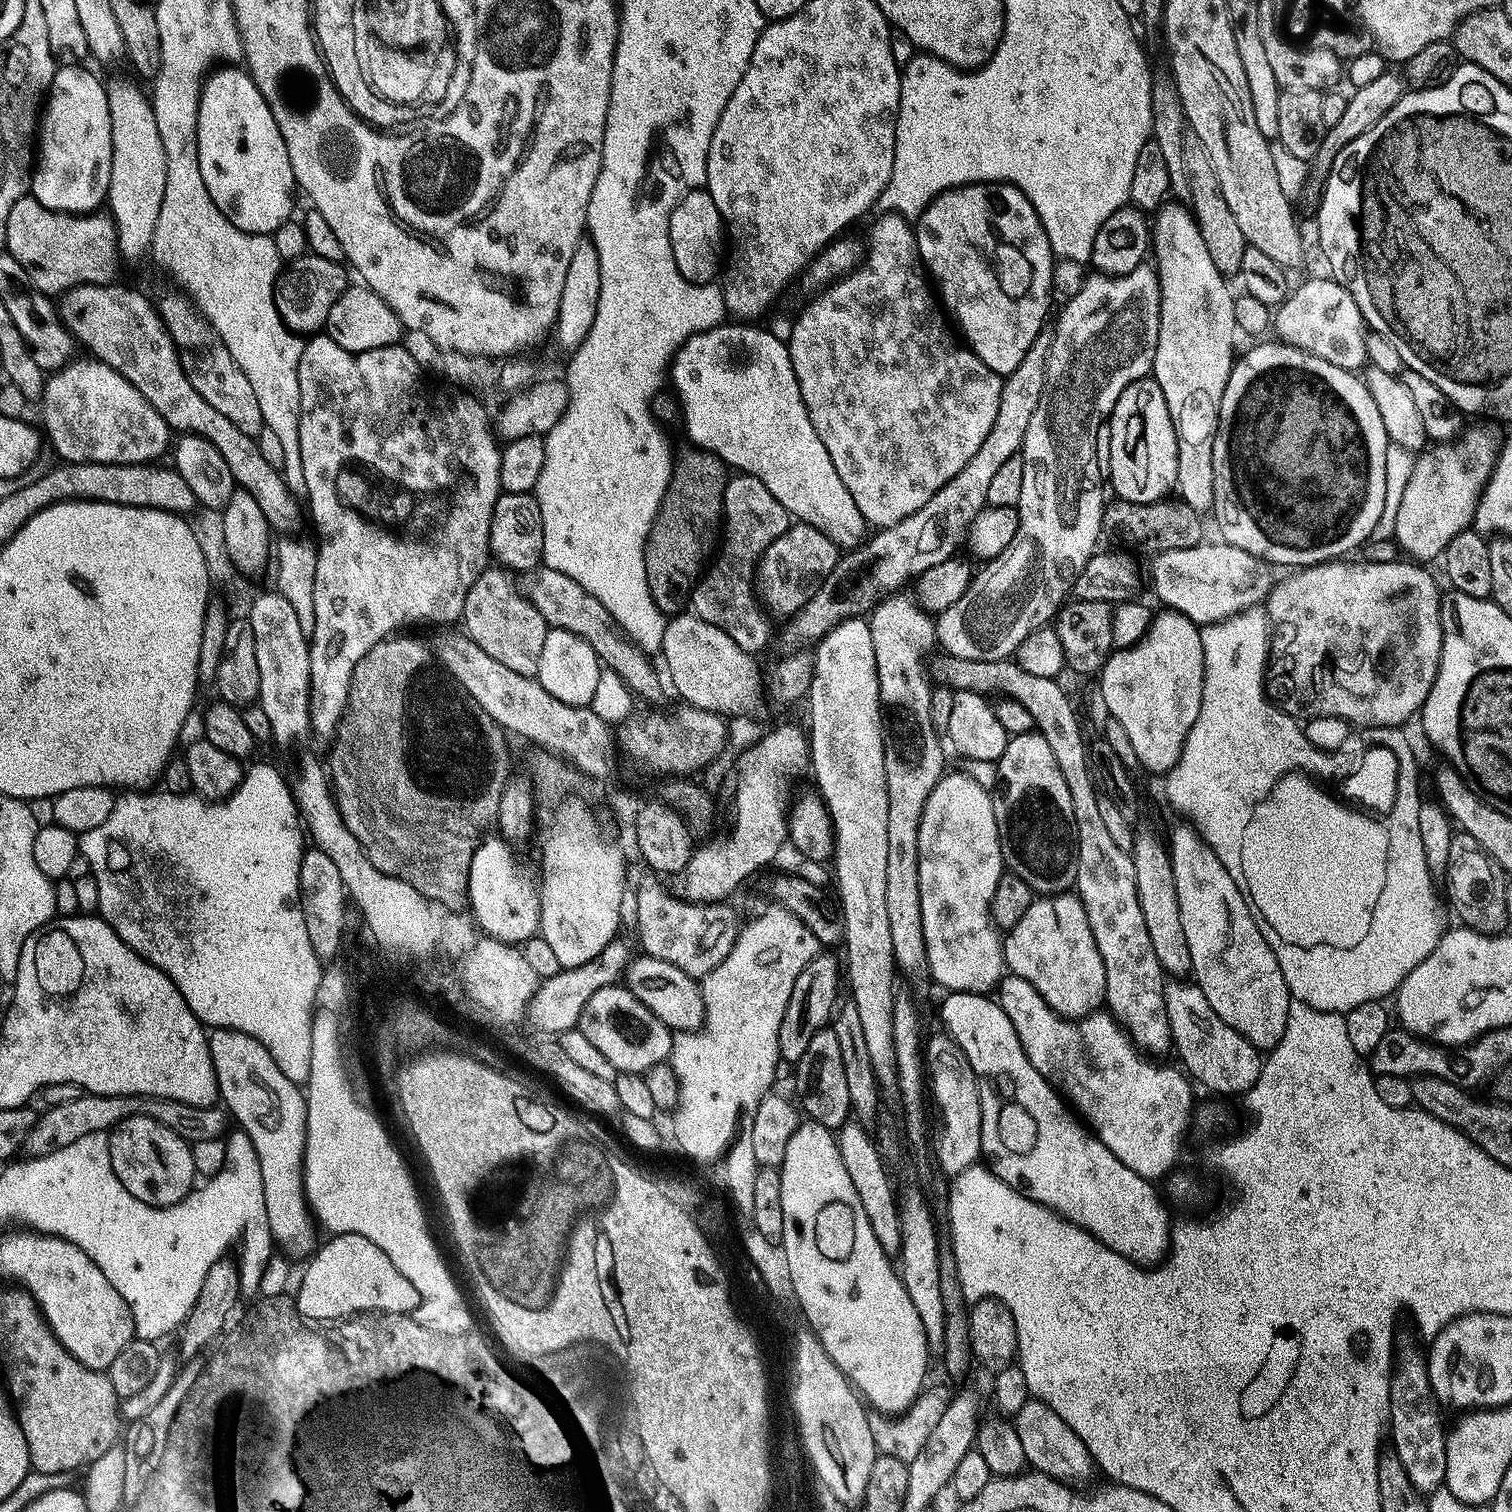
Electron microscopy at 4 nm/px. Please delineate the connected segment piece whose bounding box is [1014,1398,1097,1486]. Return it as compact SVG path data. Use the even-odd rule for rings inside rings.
M1039 1398L1028 1399L1026 1406L1018 1410L1014 1423L1018 1438L1022 1441L1022 1451L1035 1471L1073 1486L1084 1486L1080 1484L1086 1483L1092 1472L1097 1471L1082 1438L1078 1438L1078 1434L1074 1434L1074 1430L1070 1430L1070 1426L1066 1426L1066 1422L1062 1422L1062 1418L1058 1418L1058 1414L1054 1414L1054 1410L1050 1410L1050 1406L1043 1404Z

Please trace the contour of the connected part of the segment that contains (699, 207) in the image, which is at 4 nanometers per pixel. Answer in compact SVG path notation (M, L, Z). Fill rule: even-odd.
M704 188L686 193L678 206L674 206L670 214L670 250L674 254L674 262L678 262L682 278L686 278L691 284L710 284L717 279L726 256L726 229L724 219L718 214L718 206L714 206L714 198L710 198Z

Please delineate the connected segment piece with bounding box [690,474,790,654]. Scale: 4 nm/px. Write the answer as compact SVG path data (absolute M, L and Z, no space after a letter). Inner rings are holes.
M736 474L729 479L724 491L722 543L715 557L716 565L714 560L711 567L696 581L690 608L695 615L718 626L718 630L730 634L730 638L734 638L734 642L738 642L742 650L753 654L760 654L767 646L768 639L771 636L773 639L774 636L773 621L756 591L756 567L760 564L764 551L788 527L788 511L784 509L782 502L778 502L778 498L774 498L774 494L770 494L770 490L766 490L766 486L762 486L762 482L758 482L758 478Z

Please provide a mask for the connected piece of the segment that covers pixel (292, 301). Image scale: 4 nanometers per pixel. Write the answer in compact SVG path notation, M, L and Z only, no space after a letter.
M303 254L291 261L276 279L275 309L283 320L280 327L303 336L319 333L327 325L330 307L349 287L350 280L345 269L347 267L342 262L313 254Z

